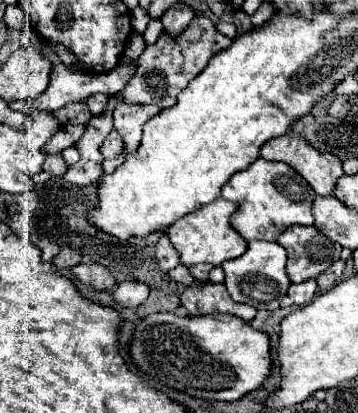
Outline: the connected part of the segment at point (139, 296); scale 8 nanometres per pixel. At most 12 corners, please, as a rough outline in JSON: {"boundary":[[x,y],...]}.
{"boundary":[[121,282],[113,298],[127,308],[147,300],[149,286],[141,282]]}

